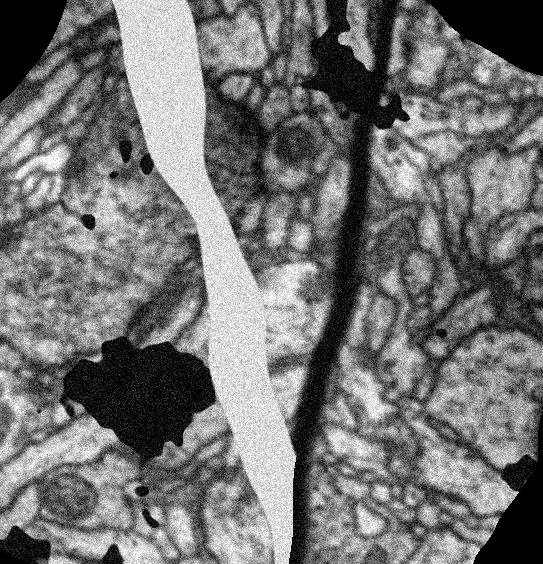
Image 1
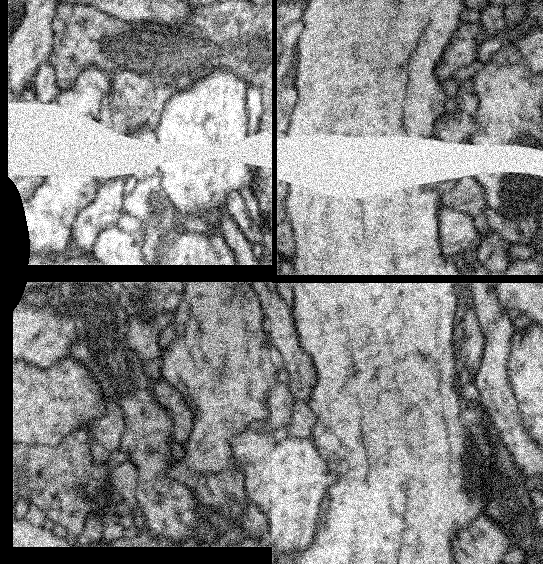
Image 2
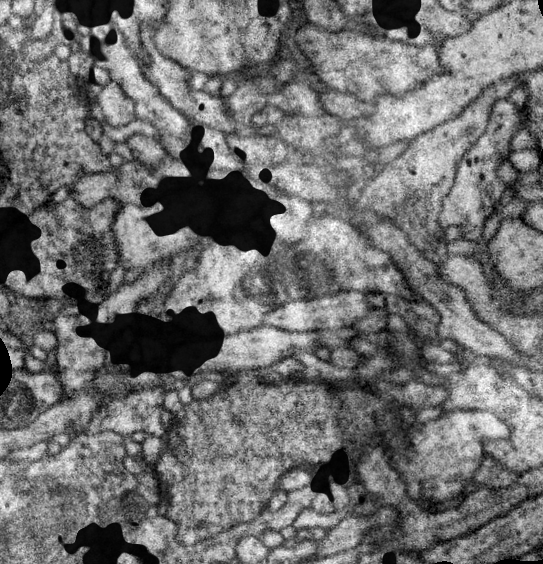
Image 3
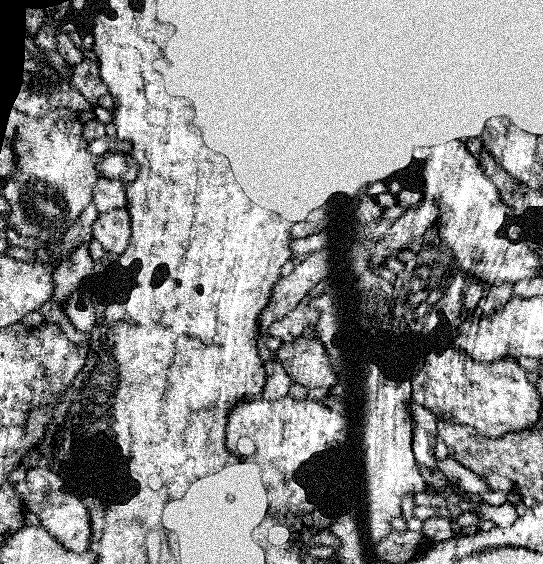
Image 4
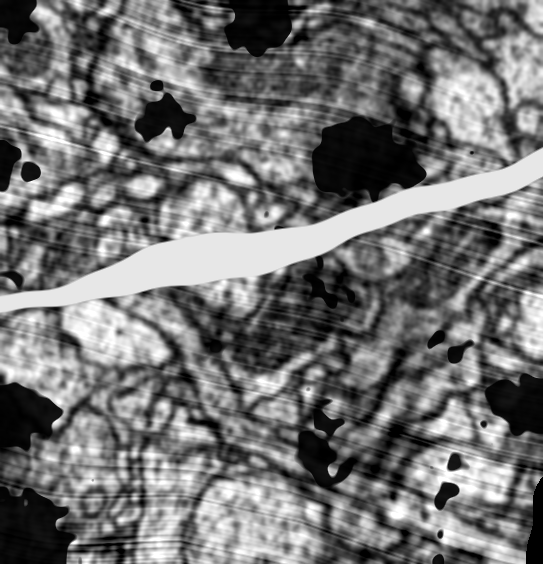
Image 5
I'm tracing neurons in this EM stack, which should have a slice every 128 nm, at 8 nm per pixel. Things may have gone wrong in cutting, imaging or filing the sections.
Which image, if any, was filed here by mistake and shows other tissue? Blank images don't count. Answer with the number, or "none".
none

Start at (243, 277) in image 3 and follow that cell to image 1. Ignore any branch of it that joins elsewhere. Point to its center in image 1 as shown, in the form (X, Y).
(294, 315)

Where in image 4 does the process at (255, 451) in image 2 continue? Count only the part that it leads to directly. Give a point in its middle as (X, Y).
(289, 451)

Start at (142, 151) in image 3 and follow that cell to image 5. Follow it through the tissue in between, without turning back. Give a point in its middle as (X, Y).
(183, 392)

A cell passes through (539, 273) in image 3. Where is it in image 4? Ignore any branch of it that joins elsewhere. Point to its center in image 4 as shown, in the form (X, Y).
(11, 288)

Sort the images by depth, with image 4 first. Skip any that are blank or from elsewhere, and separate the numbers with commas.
4, 2, 5, 1, 3

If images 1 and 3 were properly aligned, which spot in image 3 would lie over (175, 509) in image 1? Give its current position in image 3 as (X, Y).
(28, 314)

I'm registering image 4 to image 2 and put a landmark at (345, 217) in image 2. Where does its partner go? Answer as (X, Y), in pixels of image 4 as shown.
(225, 200)

